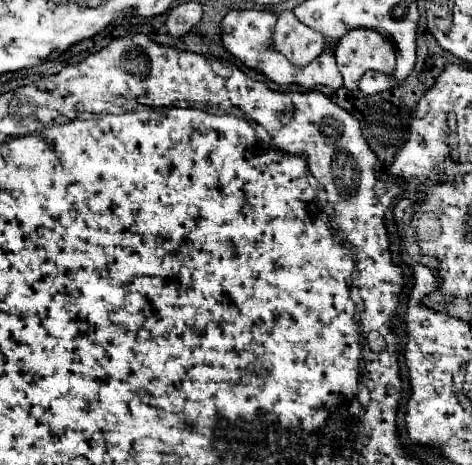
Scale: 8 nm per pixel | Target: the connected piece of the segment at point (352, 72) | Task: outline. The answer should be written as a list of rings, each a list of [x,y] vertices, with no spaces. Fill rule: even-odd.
[[[359,27],[346,34],[336,45],[336,63],[338,69],[344,77],[344,87],[346,89],[358,89],[358,81],[366,71],[382,71],[382,73],[392,73],[396,65],[395,49],[392,42],[384,35],[366,27]]]

